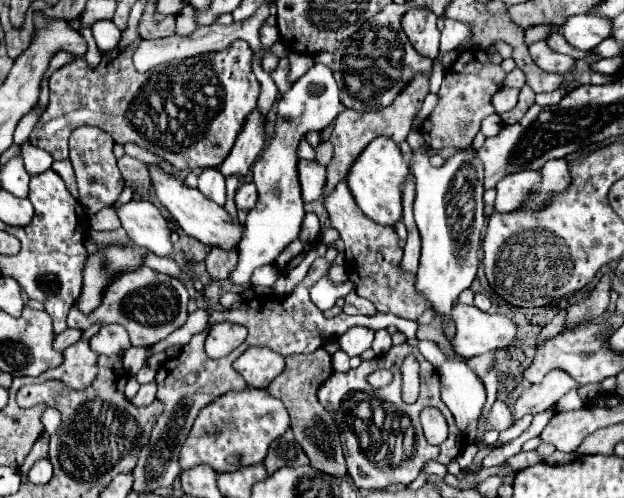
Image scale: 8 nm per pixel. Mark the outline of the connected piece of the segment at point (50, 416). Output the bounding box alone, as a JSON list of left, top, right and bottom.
[40,408,60,434]

